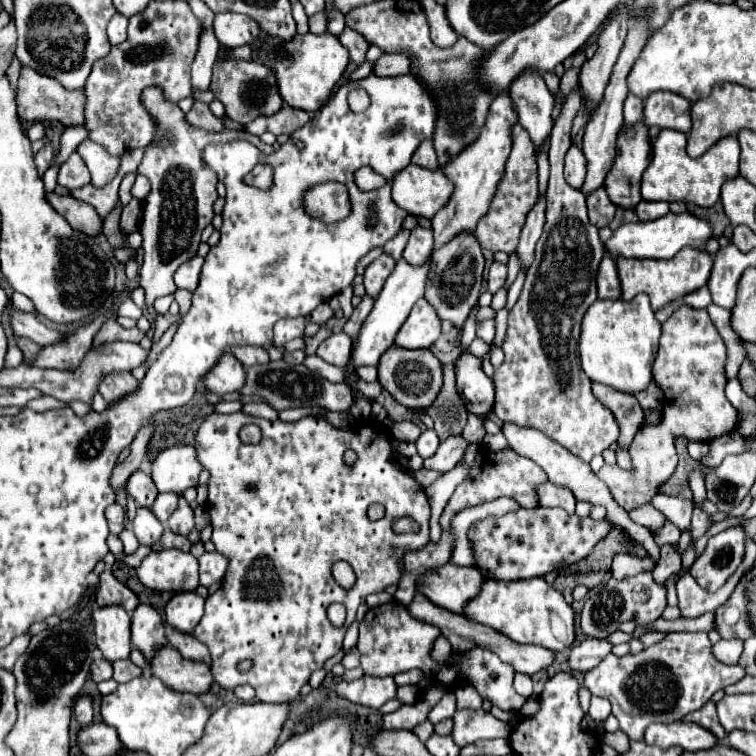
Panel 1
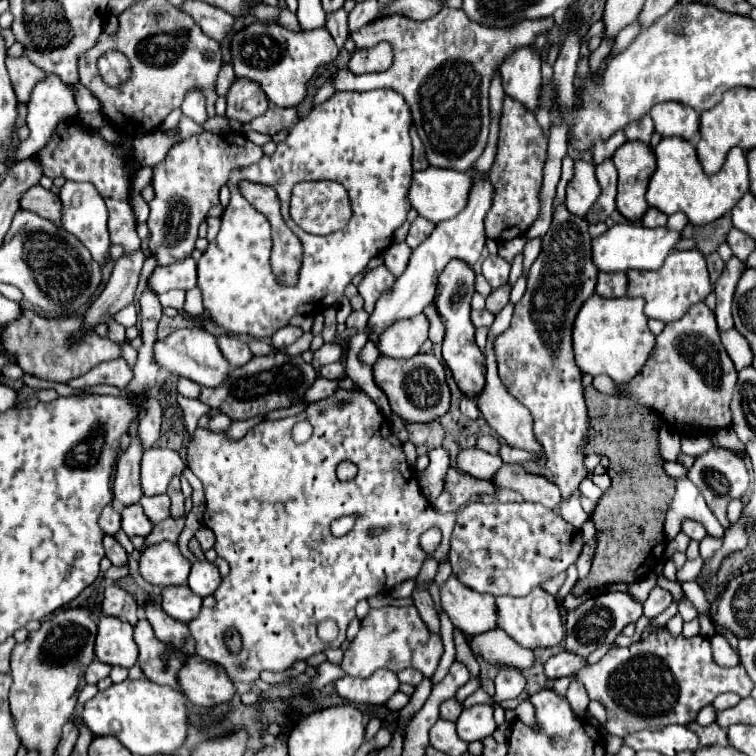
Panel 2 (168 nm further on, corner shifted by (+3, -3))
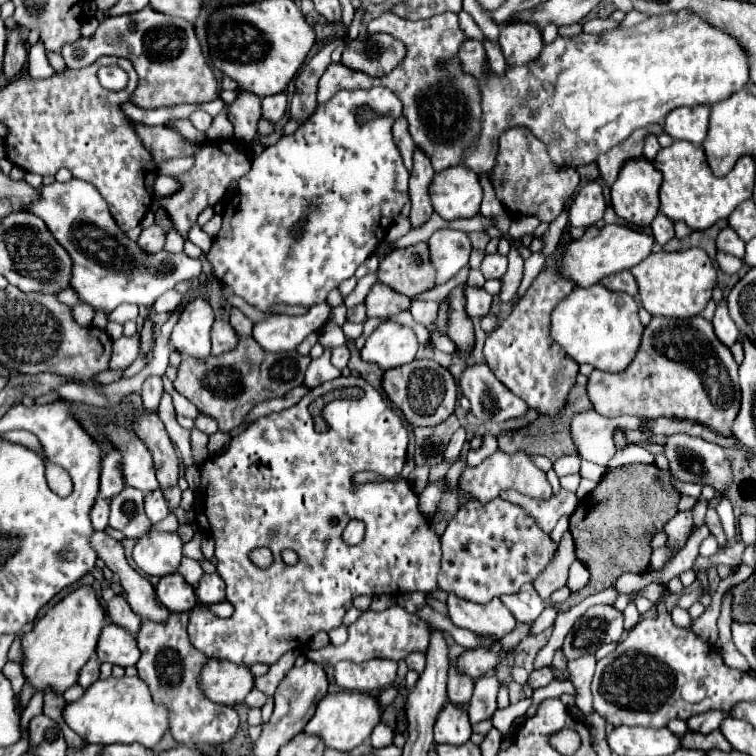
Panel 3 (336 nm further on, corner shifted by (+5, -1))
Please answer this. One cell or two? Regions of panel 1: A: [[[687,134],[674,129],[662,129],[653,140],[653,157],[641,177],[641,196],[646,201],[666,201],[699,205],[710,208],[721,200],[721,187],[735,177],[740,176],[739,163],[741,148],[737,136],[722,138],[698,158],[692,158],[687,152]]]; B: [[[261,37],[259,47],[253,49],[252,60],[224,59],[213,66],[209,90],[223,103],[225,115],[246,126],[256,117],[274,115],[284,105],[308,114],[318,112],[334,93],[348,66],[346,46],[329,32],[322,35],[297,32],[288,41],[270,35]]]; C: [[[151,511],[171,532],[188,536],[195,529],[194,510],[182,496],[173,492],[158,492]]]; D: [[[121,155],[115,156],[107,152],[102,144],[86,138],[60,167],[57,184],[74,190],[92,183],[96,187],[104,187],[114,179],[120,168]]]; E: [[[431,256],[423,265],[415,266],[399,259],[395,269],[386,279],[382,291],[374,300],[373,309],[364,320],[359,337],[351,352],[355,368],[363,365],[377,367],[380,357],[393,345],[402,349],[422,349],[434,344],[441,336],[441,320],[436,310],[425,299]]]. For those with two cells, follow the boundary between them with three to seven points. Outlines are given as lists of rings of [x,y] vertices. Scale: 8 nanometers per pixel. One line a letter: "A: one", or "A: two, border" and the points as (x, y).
A: one
B: two, border (250, 60), (267, 66), (273, 72), (279, 96), (284, 104)
C: two, border (179, 494), (177, 506), (167, 518), (166, 524)
D: two, border (76, 152), (82, 157), (91, 181)
E: two, border (424, 298), (420, 298), (410, 309), (409, 314), (397, 330), (393, 343)

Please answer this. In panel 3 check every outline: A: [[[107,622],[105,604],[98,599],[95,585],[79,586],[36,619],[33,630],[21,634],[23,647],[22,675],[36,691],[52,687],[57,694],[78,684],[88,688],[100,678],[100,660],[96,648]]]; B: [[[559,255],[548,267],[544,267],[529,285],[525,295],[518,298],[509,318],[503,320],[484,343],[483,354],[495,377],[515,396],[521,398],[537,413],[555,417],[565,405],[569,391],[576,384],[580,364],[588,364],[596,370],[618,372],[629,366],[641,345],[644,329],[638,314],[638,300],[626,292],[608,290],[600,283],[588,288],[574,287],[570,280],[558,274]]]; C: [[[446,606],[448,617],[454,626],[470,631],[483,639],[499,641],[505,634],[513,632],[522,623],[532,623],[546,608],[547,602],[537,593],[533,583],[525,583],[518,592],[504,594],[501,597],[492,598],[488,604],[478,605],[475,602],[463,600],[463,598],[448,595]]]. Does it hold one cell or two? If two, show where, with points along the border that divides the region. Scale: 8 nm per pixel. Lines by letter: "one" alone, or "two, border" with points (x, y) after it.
A: two, border (95, 655), (77, 671), (77, 683)
B: two, border (574, 287), (550, 312), (549, 336), (579, 364)
C: two, border (500, 597), (500, 601), (510, 611), (518, 624)

